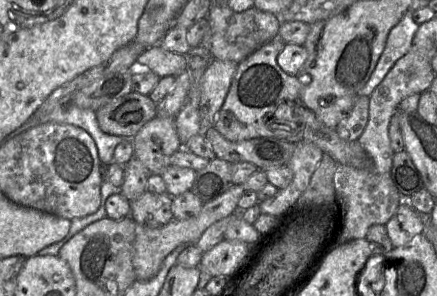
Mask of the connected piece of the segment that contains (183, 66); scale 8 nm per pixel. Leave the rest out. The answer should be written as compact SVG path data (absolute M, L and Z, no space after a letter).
M157 44L148 47L135 64L138 68L148 69L160 78L166 76L178 77L188 70L186 56L169 52Z

